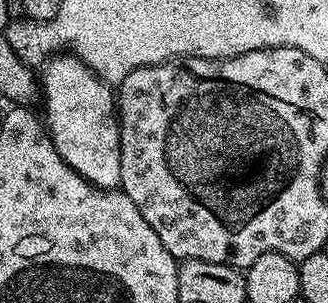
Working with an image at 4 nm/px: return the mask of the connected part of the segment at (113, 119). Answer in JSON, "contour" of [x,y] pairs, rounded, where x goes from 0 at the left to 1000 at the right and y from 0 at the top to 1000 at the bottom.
{"contour":[[[162,182],[131,205],[128,224],[134,224],[134,244],[125,238],[116,254],[116,294],[128,310],[128,333],[134,320],[128,396],[137,426],[146,429],[149,459],[159,462],[165,485],[177,498],[177,512],[189,518],[195,535],[204,538],[241,584],[259,584],[259,591],[265,591],[274,607],[293,614],[296,624],[357,620],[366,604],[366,406],[360,396],[360,333],[348,317],[345,284],[308,267],[305,251],[287,241],[262,205],[244,198],[244,191],[229,182]]]}

